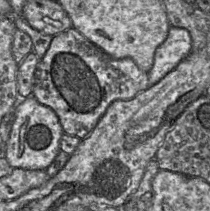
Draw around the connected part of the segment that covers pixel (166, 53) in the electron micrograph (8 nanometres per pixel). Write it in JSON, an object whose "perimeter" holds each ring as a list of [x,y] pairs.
{"perimeter":[[[170,26],[165,41],[156,49],[154,63],[148,73],[149,87],[158,83],[191,53],[192,39],[184,28]]]}

